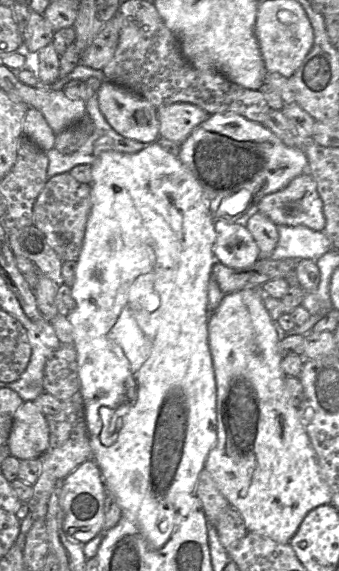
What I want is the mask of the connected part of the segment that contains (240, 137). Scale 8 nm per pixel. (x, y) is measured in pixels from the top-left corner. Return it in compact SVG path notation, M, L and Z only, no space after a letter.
M235 113L211 114L180 145L178 158L203 187L205 200L210 204L215 220L231 223L237 222L243 214L220 212L222 199L248 190L249 208L257 206L264 196L284 188L295 177L308 171L308 159L303 148L285 145L263 124Z

